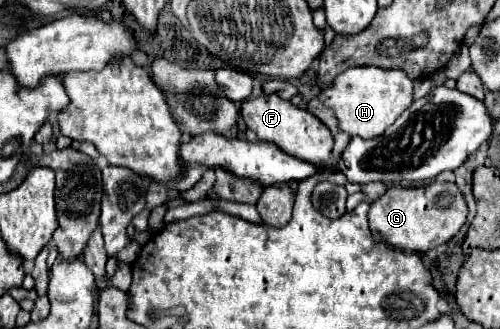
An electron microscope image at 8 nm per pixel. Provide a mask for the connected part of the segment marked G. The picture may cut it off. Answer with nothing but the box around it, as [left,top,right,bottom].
[369,182,467,252]

